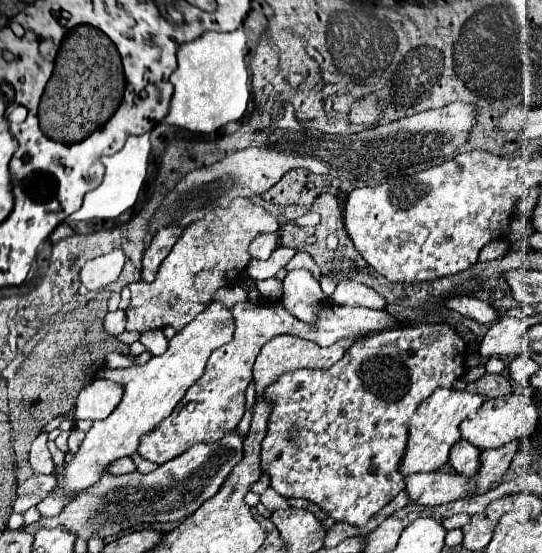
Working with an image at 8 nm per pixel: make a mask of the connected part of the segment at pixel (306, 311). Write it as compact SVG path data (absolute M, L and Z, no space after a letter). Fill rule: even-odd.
M308 269L288 271L282 285L284 289L280 301L286 305L286 309L290 309L290 313L294 313L294 317L302 321L314 321L318 305L322 305L322 301L328 301L320 289L320 283Z

